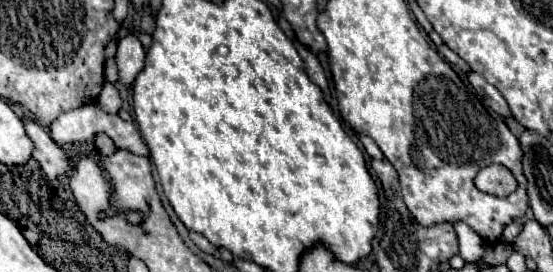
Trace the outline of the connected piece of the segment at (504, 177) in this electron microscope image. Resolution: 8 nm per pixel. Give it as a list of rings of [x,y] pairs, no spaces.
[[[489,164],[475,176],[475,186],[481,192],[505,197],[517,188],[517,180],[503,164]]]

